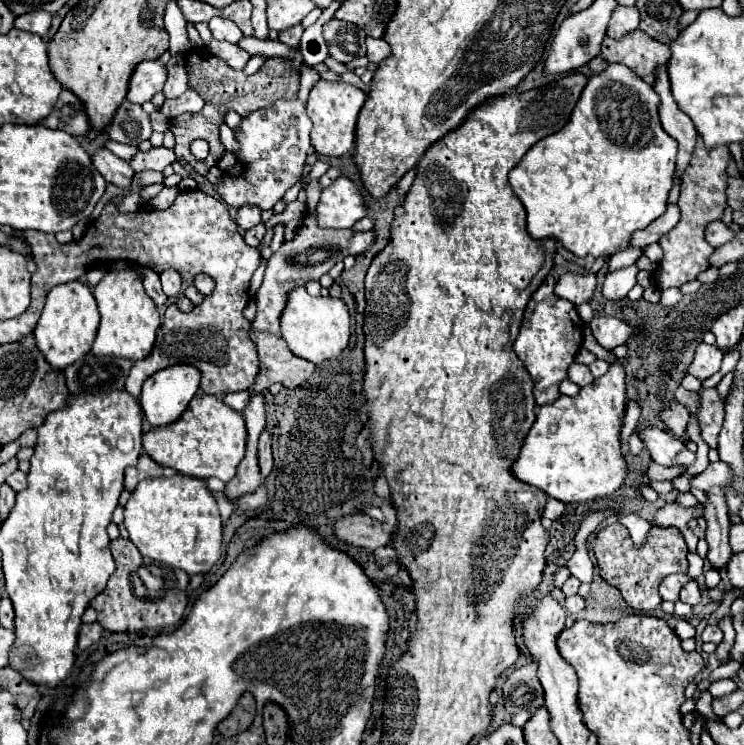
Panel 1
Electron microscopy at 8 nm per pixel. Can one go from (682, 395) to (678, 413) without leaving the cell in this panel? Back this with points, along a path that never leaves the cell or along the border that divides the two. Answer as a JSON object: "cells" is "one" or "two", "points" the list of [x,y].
{"cells":"two","points":[[675,400],[680,402],[680,404],[684,404],[684,406],[687,406],[691,410],[691,413],[694,414]]}

